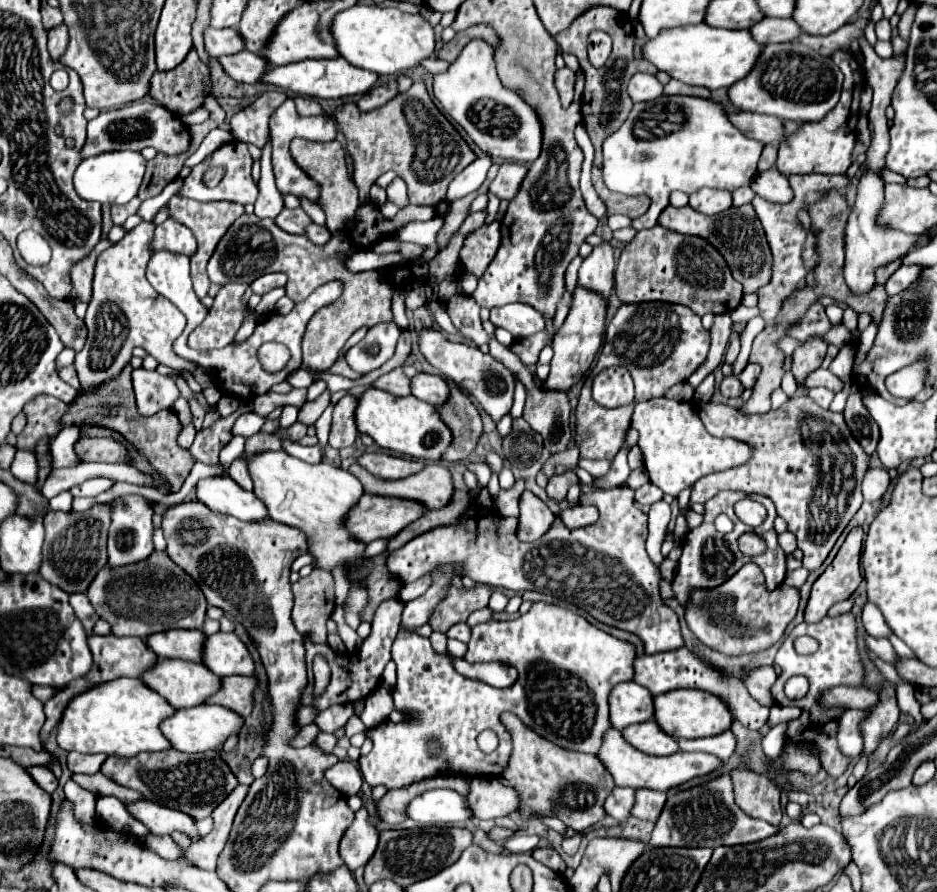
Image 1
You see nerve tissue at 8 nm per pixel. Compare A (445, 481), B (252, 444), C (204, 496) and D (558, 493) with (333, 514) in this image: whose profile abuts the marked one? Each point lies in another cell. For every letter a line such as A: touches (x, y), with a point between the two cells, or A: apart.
A: touches (357, 479)
B: touches (262, 450)
C: touches (262, 503)
D: apart

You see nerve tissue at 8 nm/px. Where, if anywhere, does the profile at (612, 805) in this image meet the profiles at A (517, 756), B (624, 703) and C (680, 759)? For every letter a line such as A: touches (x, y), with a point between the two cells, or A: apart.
A: touches (604, 799)
B: apart
C: touches (625, 786)

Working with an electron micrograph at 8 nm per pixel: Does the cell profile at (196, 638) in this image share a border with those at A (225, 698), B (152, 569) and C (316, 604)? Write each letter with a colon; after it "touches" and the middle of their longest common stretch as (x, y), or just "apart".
A: apart
B: touches (171, 629)
C: apart

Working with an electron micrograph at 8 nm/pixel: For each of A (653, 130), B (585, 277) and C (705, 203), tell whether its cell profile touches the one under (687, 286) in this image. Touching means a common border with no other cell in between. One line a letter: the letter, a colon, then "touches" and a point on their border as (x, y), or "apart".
A: touches (647, 228)
B: touches (614, 272)
C: apart

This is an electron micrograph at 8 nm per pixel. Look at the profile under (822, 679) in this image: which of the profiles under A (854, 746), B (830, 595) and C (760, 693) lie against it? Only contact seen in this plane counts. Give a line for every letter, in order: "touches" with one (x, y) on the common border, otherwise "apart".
A: touches (837, 724)
B: touches (816, 621)
C: touches (772, 693)

